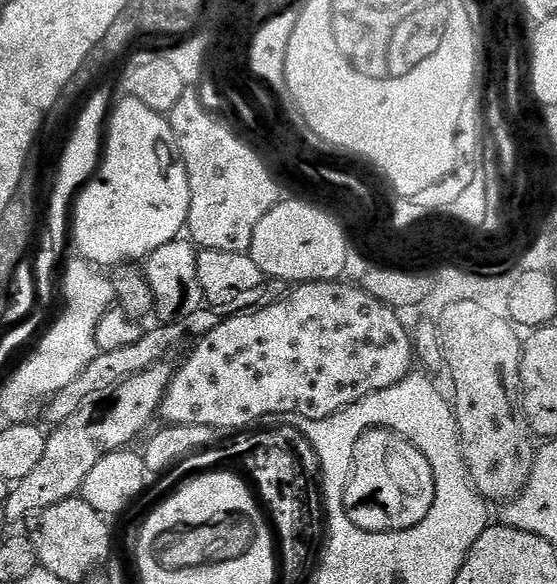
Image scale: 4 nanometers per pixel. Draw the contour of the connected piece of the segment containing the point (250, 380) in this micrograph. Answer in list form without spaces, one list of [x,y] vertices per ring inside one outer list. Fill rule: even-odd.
[[[346,280],[304,282],[295,285],[291,289],[294,291],[287,298],[282,298],[279,302],[272,303],[271,306],[259,305],[257,308],[237,312],[238,314],[231,313],[229,316],[223,317],[218,328],[212,329],[212,332],[208,332],[207,335],[193,343],[194,351],[187,356],[186,363],[179,370],[173,371],[170,387],[166,389],[166,394],[162,397],[161,417],[166,417],[165,421],[171,426],[176,424],[204,424],[208,428],[216,428],[220,432],[226,432],[226,430],[242,432],[261,423],[258,422],[261,418],[262,421],[269,420],[273,414],[294,414],[298,418],[324,420],[384,388],[392,388],[403,382],[407,374],[411,373],[413,366],[410,365],[415,365],[416,362],[411,331],[406,330],[404,324],[397,318],[397,310],[386,306],[378,299],[374,299],[368,291],[359,288],[357,285],[354,286],[349,286]]]

